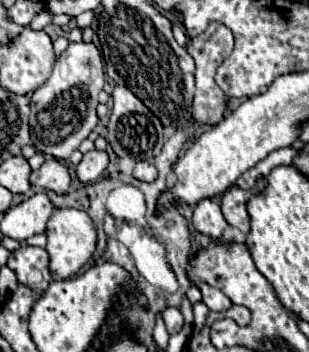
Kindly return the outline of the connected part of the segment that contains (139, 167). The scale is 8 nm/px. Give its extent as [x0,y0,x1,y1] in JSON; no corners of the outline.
[133,161,157,183]

